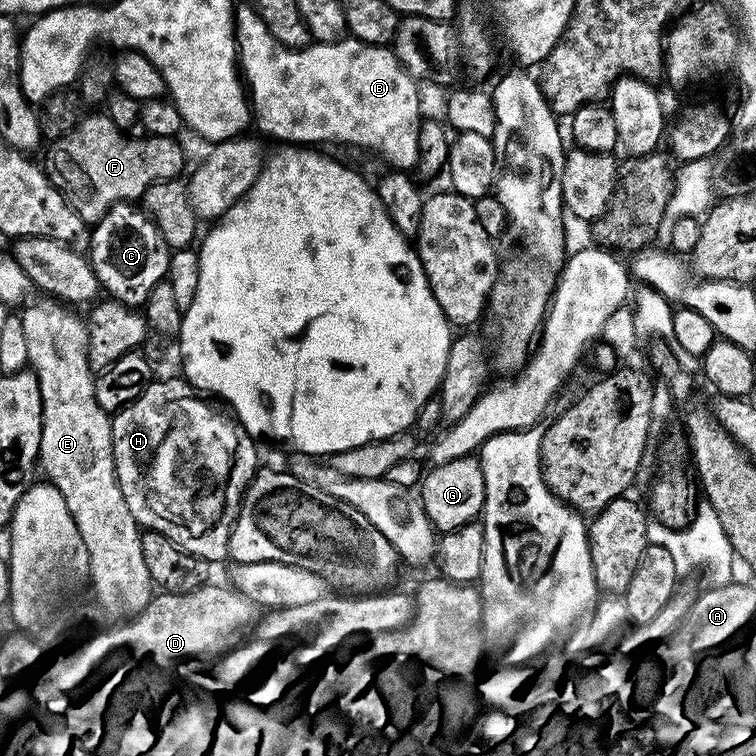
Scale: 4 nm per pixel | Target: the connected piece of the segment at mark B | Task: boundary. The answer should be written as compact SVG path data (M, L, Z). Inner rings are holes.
M251 3L241 8L239 5L234 19L238 67L254 101L255 119L260 119L261 126L270 135L292 146L326 143L369 148L396 170L412 170L419 165L418 130L422 119L420 92L416 89L419 87L412 75L396 60L395 52L379 44L364 44L355 38L345 38L336 44L313 43L307 48L287 48L276 41L270 30L266 30L266 22L262 22Z

